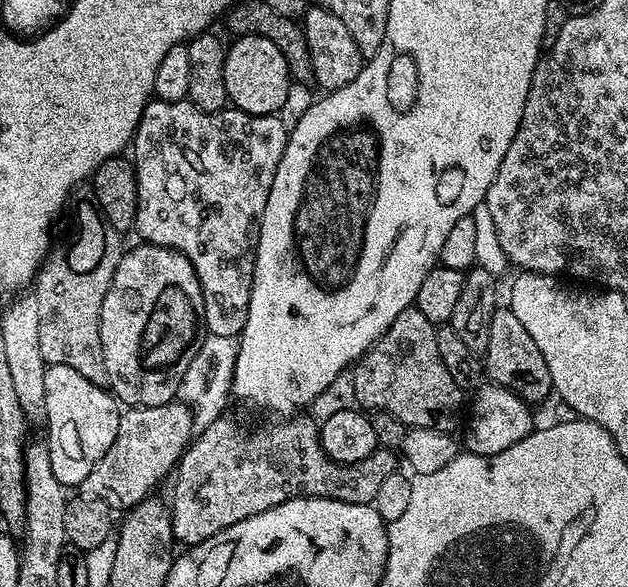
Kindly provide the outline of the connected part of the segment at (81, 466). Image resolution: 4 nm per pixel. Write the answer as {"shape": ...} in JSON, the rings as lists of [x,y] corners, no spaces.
{"shape":[[[48,365],[46,414],[43,419],[48,423],[46,443],[58,482],[65,486],[83,485],[90,470],[94,470],[106,450],[114,446],[121,415],[121,405],[108,388],[94,386],[90,378],[82,378],[82,374],[78,374],[78,370],[70,370],[70,366]]]}

